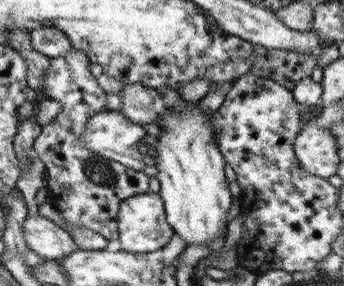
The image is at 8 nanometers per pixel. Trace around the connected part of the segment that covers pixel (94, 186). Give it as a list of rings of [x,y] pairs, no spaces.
[[[70,47],[67,53],[50,59],[48,72],[44,75],[44,84],[39,90],[39,95],[47,94],[49,98],[59,101],[61,111],[49,123],[40,126],[39,135],[35,138],[32,148],[44,165],[47,183],[45,188],[48,191],[47,203],[61,214],[61,221],[67,222],[69,227],[84,227],[98,233],[107,241],[115,241],[118,238],[115,218],[117,218],[119,204],[127,197],[147,193],[148,177],[142,171],[133,171],[84,148],[82,133],[85,121],[92,115],[105,110],[105,93],[88,70],[88,63],[88,57],[74,47]]]

